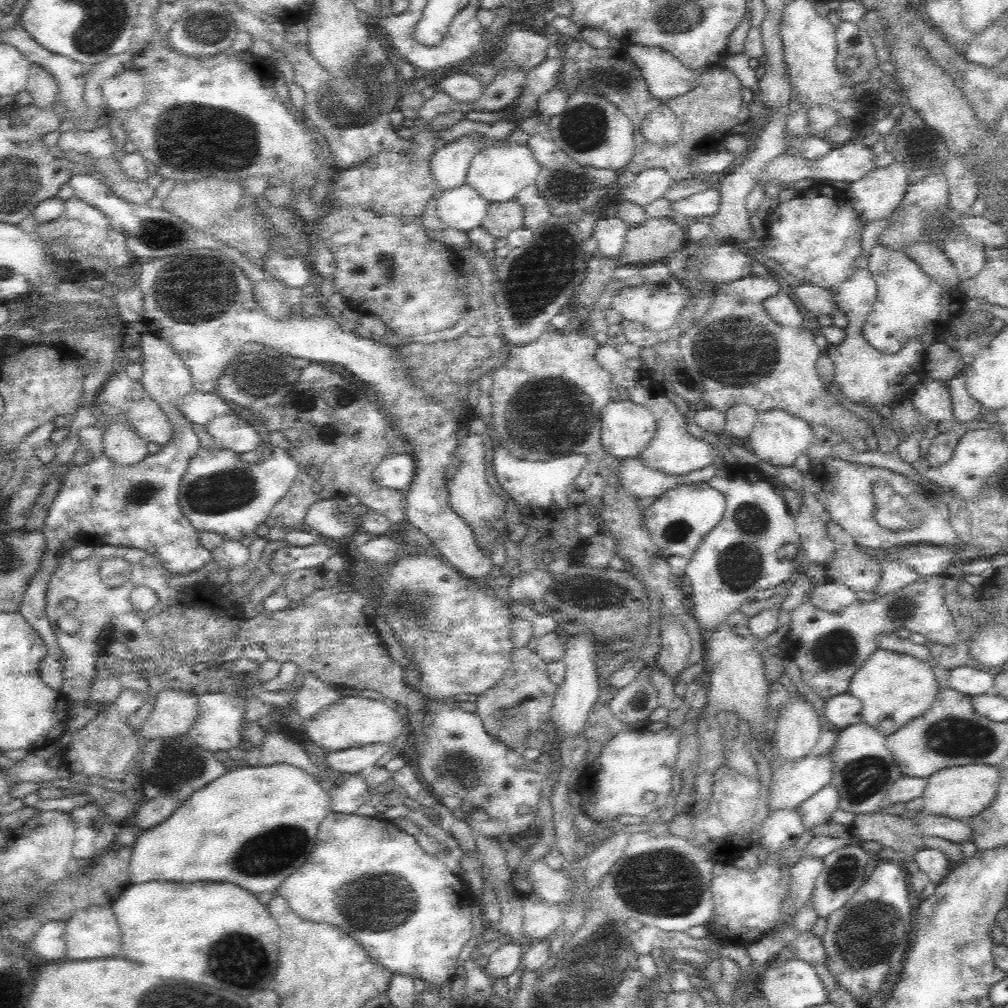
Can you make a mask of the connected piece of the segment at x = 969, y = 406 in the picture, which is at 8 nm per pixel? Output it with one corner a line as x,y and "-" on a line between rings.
960,372
956,378
952,378
950,382
946,382
948,390
950,390
950,398
952,398
952,412
954,418
962,424
974,424
976,418
980,416
980,408
982,404
978,404
970,394
968,388
964,384
964,372

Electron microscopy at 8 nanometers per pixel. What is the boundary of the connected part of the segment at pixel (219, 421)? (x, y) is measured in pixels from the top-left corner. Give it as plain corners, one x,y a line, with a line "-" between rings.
234,412
212,418
212,422
208,422
206,428
218,448
232,450
238,456
248,454
250,450
256,450
260,446
260,436
254,430
254,426
250,426

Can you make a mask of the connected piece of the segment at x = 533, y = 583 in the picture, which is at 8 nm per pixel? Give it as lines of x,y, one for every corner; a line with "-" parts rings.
536,568
530,574
514,572
512,584
510,584
508,590
510,590
512,602
516,602
516,600
520,600
520,602
524,602
524,600
544,600
544,594
546,594
550,584
552,584
552,574

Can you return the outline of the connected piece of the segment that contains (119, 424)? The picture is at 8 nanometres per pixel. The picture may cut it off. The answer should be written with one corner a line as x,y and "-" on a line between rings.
124,420
112,422
100,434
104,440
104,456
114,466
136,466
148,456
148,442
144,442

